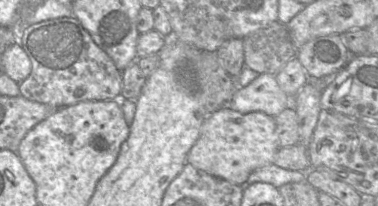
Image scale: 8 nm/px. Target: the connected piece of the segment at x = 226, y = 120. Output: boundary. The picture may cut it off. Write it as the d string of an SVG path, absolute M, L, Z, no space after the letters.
M224 106L204 119L199 138L188 152L187 163L214 177L241 185L253 171L272 164L279 148L274 117L263 112L240 113Z

